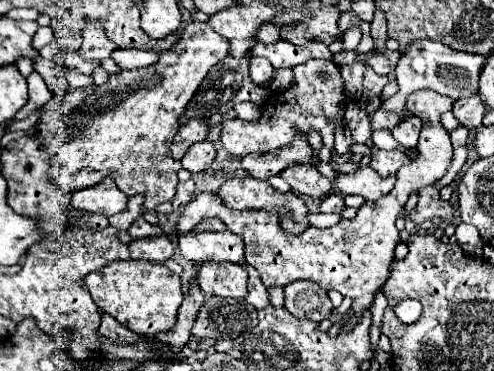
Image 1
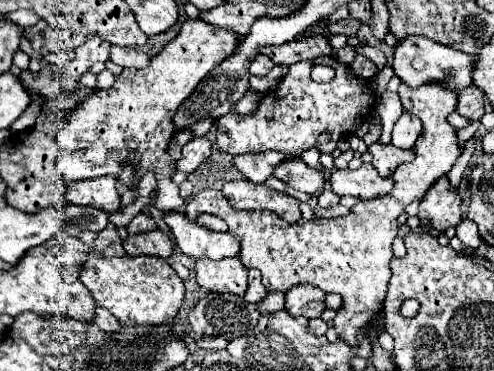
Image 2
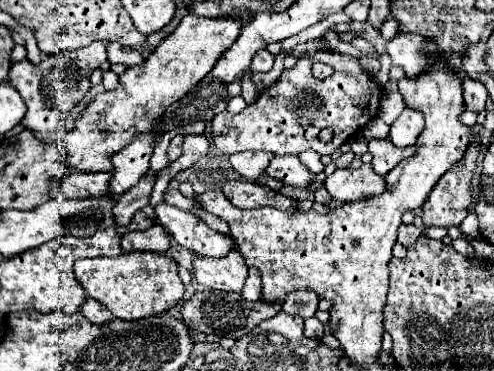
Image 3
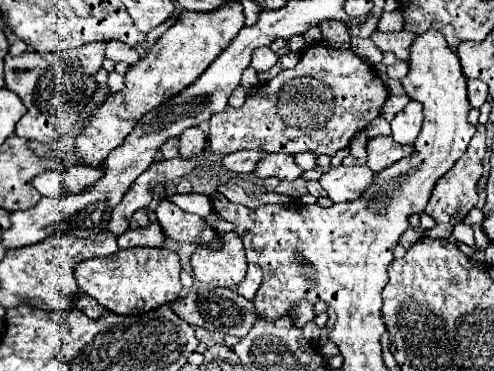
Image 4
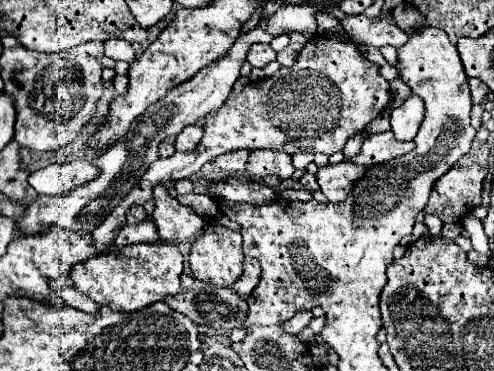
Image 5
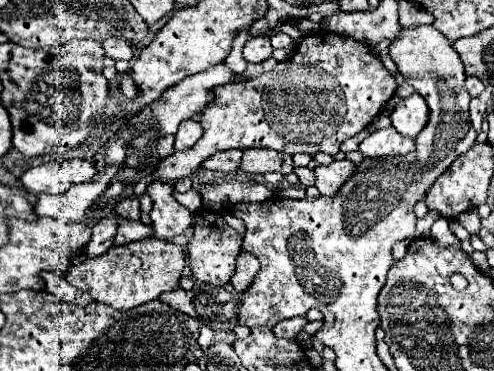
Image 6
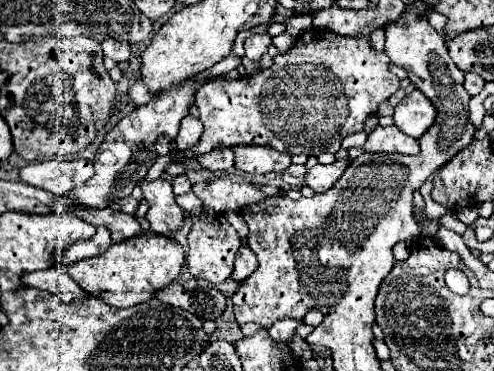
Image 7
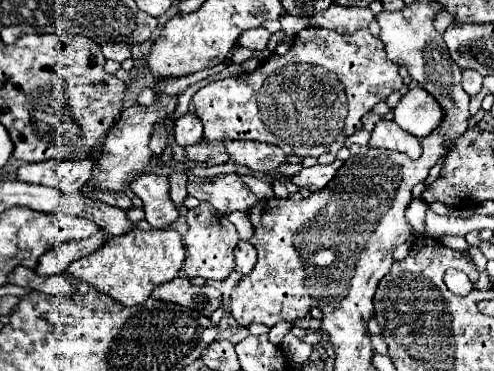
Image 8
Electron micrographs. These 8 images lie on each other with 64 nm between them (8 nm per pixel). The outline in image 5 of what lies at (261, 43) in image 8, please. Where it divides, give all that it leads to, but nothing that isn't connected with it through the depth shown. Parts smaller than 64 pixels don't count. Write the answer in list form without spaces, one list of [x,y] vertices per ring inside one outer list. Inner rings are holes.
[[[252,44],[248,50],[248,62],[256,68],[264,68],[272,60],[276,60],[276,52],[270,48],[270,44]]]

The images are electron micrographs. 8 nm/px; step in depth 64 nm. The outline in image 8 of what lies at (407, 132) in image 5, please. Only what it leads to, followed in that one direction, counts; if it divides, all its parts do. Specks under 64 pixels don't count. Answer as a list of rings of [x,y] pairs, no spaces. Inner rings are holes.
[[[420,86],[410,88],[394,108],[396,124],[418,138],[432,134],[440,126],[442,118],[444,112],[440,112],[436,100],[432,100],[432,96],[428,96]]]

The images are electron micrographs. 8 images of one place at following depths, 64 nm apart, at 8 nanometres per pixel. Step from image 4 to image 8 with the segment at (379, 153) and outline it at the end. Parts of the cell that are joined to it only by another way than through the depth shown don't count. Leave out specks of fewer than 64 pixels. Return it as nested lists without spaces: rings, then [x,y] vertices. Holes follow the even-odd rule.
[[[380,120],[374,126],[370,146],[404,152],[410,158],[418,158],[422,154],[420,140],[416,136],[410,136],[410,132],[404,132],[394,120]]]

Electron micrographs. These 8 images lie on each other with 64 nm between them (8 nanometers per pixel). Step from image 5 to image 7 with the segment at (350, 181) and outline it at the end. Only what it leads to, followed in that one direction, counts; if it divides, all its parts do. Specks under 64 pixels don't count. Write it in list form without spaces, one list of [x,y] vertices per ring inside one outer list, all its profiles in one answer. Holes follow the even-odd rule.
[[[336,160],[330,166],[324,164],[316,164],[314,168],[310,168],[304,176],[304,184],[310,186],[314,192],[326,192],[344,172],[344,168],[348,166],[346,160]]]

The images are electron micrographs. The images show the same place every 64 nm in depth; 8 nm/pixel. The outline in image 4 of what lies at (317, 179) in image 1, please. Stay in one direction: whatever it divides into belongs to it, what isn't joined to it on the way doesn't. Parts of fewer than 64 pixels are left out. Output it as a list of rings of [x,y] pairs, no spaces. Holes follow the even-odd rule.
[[[262,152],[260,164],[256,164],[254,176],[268,178],[276,176],[280,180],[296,180],[302,170],[294,164],[294,156],[280,156],[280,152]]]

